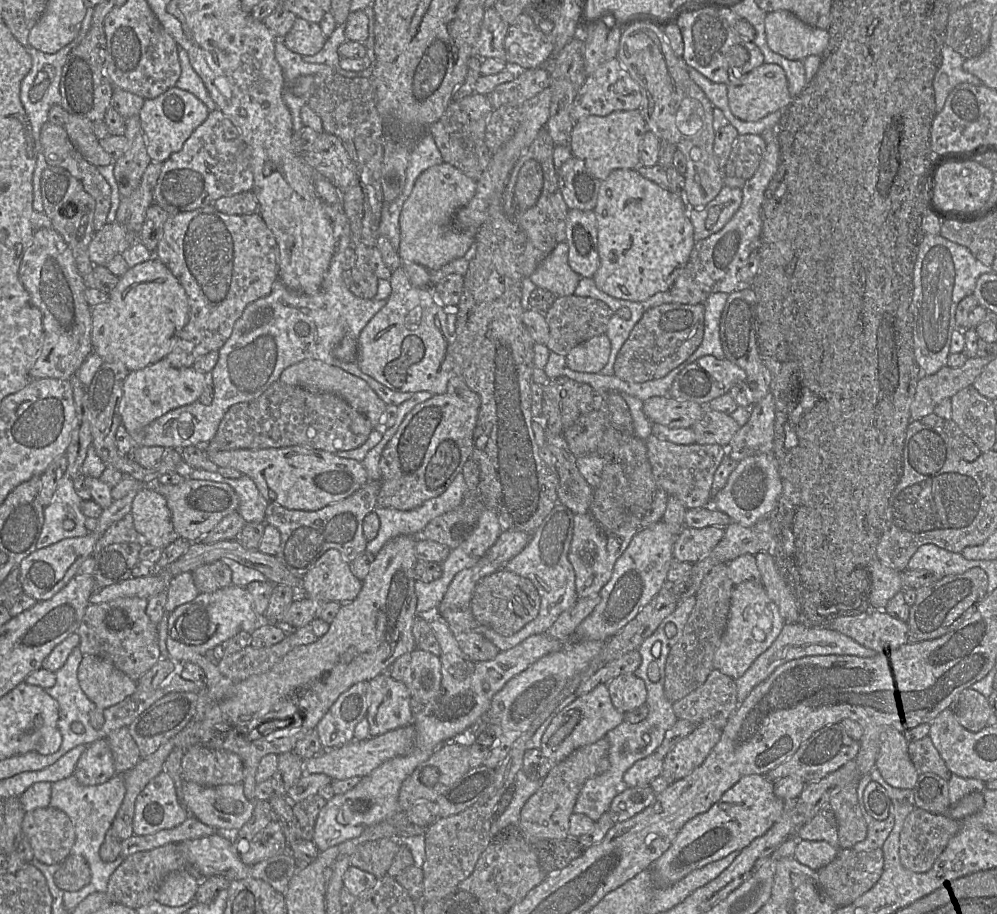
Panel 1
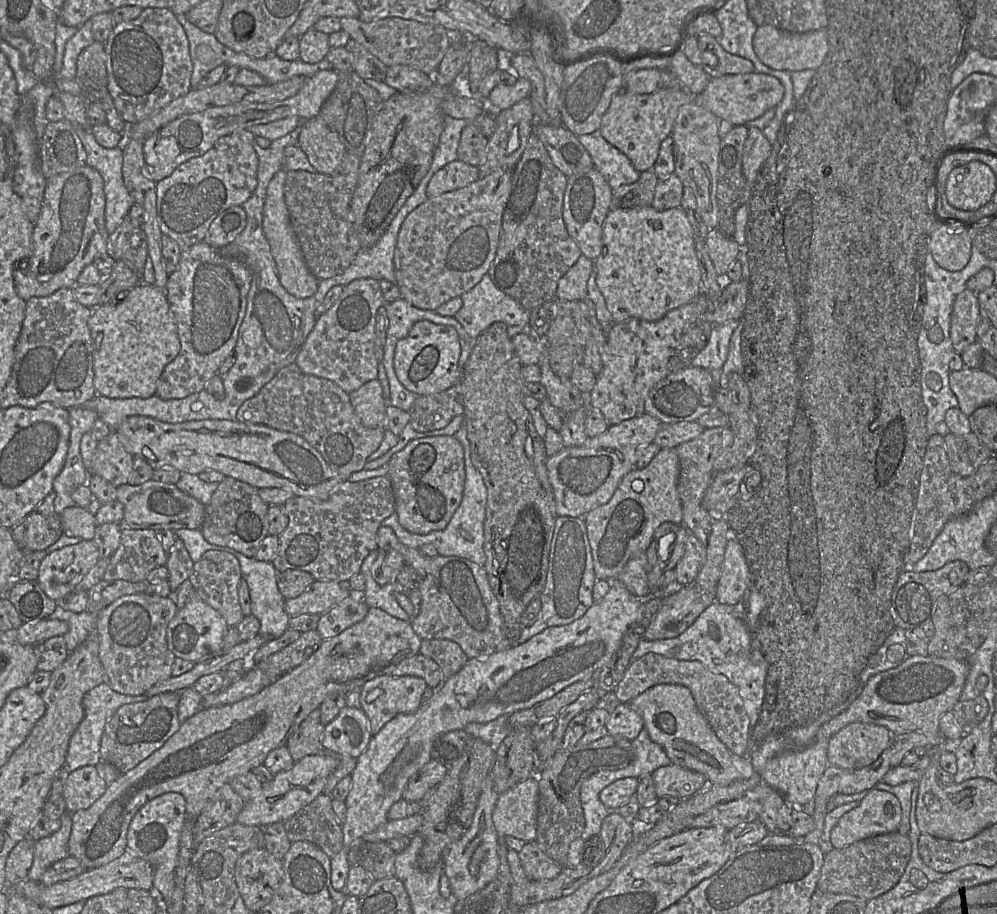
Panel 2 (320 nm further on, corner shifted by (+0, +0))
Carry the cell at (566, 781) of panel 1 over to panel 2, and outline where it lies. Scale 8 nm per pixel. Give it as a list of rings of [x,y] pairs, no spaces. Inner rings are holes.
[[[536,840],[526,843],[518,854],[526,875],[532,880],[552,880],[564,869],[542,851]]]

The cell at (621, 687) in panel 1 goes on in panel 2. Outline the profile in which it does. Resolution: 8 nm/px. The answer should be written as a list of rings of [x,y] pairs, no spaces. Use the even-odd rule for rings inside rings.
[[[619,703],[614,709],[610,709],[605,726],[610,735],[633,741],[644,728],[644,720],[629,703]]]

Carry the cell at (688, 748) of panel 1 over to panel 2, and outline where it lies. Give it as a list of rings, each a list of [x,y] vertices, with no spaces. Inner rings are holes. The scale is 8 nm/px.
[[[674,763],[658,768],[652,773],[652,777],[658,798],[671,796],[683,800],[708,785],[704,774]]]

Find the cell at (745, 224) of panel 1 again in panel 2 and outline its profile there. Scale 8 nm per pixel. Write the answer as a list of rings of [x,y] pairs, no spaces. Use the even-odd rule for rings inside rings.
[[[702,292],[691,302],[669,311],[658,321],[635,318],[613,323],[602,349],[601,371],[596,376],[594,388],[585,396],[587,405],[600,410],[609,426],[645,414],[644,404],[649,391],[669,374],[670,358],[684,330],[709,310],[710,300]]]

